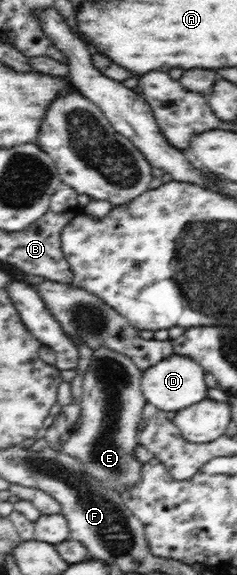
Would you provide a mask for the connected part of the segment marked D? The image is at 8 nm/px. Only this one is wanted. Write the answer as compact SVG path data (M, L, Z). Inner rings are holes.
M173 354L145 369L140 385L149 404L165 412L177 412L207 399L209 388L205 385L205 373L206 370L192 358Z

